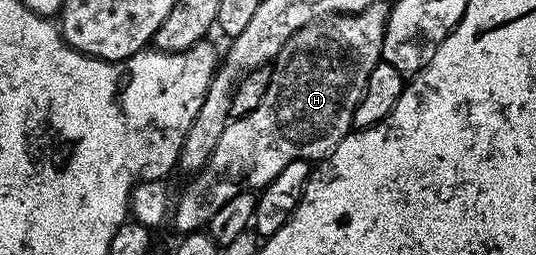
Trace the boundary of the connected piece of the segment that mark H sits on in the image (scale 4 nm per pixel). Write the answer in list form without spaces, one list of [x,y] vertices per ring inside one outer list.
[[[319,18],[317,22],[306,24],[294,32],[294,36],[286,40],[282,52],[278,52],[271,63],[272,77],[270,84],[266,84],[266,96],[262,96],[262,104],[258,104],[254,112],[246,112],[246,116],[229,121],[208,165],[195,171],[193,178],[196,179],[186,183],[184,191],[177,196],[172,222],[180,229],[179,233],[185,235],[203,231],[214,212],[218,212],[226,200],[245,192],[259,191],[270,184],[270,180],[274,180],[274,176],[278,176],[286,164],[294,164],[294,160],[319,160],[338,148],[341,140],[354,129],[354,108],[358,108],[358,100],[362,100],[362,92],[366,92],[366,80],[370,76],[368,68],[375,68],[380,61],[381,58],[346,58],[346,46],[342,46],[342,30],[338,30],[338,26],[326,26],[326,18]]]

